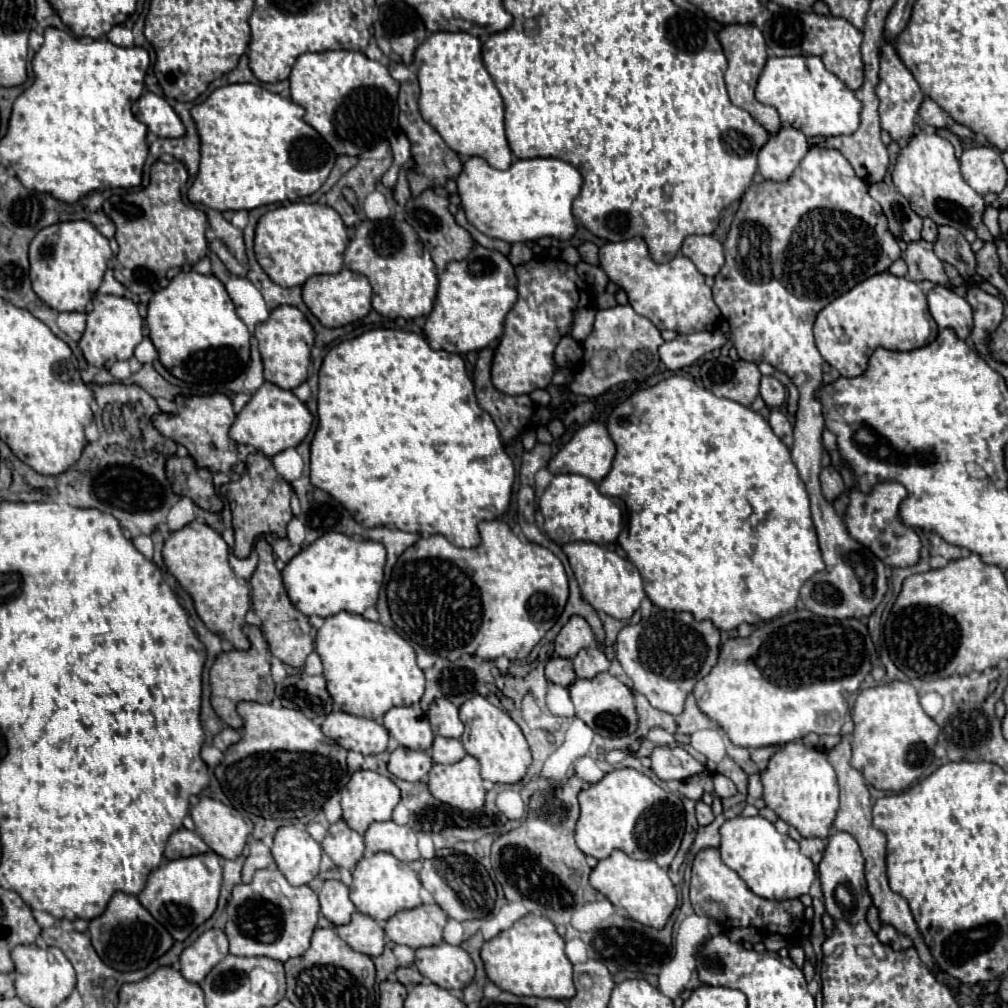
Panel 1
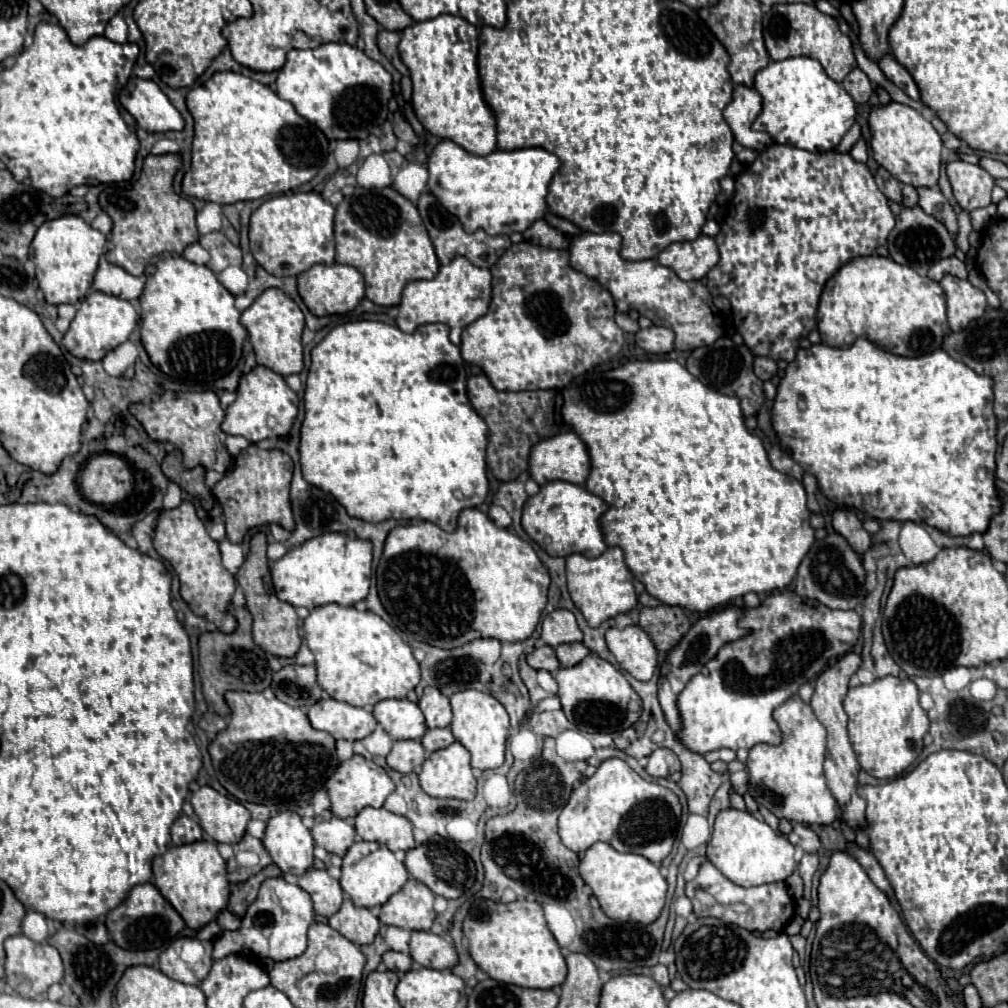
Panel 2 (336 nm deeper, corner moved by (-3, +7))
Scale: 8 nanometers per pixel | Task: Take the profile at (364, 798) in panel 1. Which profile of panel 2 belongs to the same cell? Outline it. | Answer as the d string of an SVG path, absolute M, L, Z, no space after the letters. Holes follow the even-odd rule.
M355 754L351 760L343 762L335 772L333 778L329 778L327 782L327 794L331 800L331 812L339 818L355 818L363 808L373 806L373 808L381 808L383 802L387 800L387 796L395 790L393 780L389 778L389 774L377 766L375 762Z

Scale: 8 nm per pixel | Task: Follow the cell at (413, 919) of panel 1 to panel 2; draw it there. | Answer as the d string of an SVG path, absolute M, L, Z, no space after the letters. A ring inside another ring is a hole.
M409 880L381 908L379 920L387 926L405 930L431 930L437 912L433 910L435 894L419 880Z

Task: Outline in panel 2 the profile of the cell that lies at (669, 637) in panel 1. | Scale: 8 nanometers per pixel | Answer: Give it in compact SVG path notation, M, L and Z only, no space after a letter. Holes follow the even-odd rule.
M613 626L607 630L605 640L621 670L629 672L641 682L649 682L653 678L659 664L659 654L655 642L641 626Z

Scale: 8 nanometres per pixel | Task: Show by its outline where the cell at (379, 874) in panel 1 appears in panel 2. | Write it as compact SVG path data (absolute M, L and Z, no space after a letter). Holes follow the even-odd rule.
M359 840L343 856L339 882L355 906L365 906L365 908L383 906L395 892L399 892L405 886L407 880L409 880L409 872L405 864L399 862L385 844Z

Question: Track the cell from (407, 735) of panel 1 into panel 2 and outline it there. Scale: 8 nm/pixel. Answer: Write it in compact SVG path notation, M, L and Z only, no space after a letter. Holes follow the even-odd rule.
M407 698L377 702L373 716L393 740L419 740L427 730L423 712Z

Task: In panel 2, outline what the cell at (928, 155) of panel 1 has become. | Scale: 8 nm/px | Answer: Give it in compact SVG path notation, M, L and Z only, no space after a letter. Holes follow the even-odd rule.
M891 102L887 106L879 106L869 116L871 128L871 148L873 158L899 182L915 186L915 188L933 188L939 182L941 174L941 150L943 140L935 132L929 120L923 118L921 112L909 108L899 102Z

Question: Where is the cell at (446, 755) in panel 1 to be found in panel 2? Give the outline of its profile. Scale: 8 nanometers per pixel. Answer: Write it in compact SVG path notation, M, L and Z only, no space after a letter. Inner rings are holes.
M435 728L435 730L427 730L423 736L423 746L427 752L435 752L441 748L447 748L449 744L453 744L455 738L451 734L449 728Z

